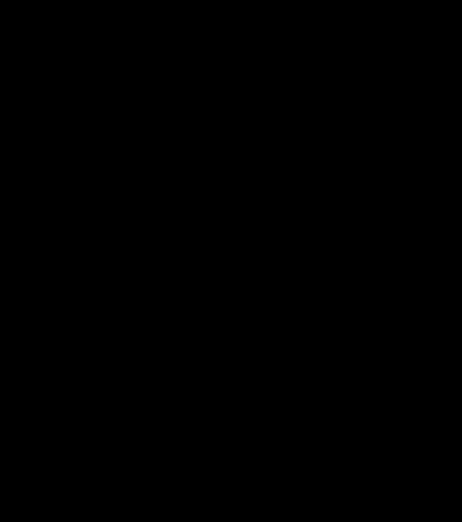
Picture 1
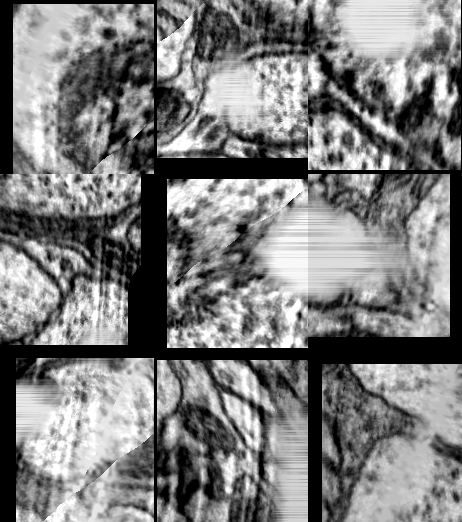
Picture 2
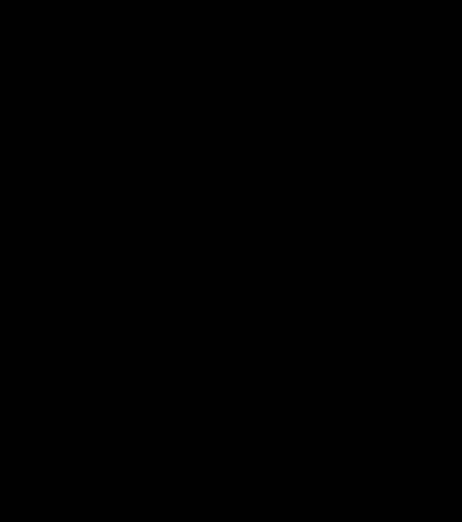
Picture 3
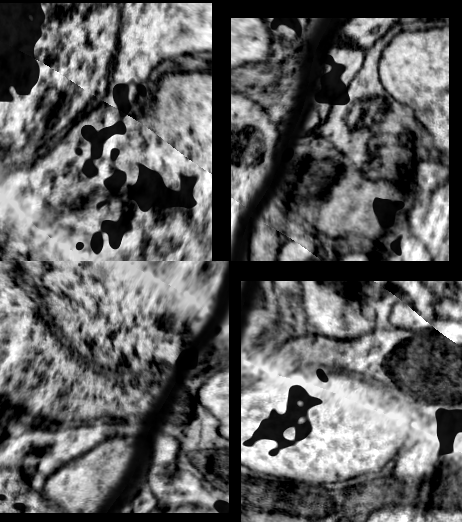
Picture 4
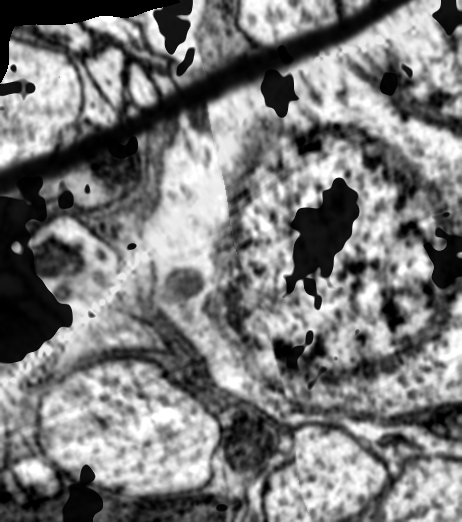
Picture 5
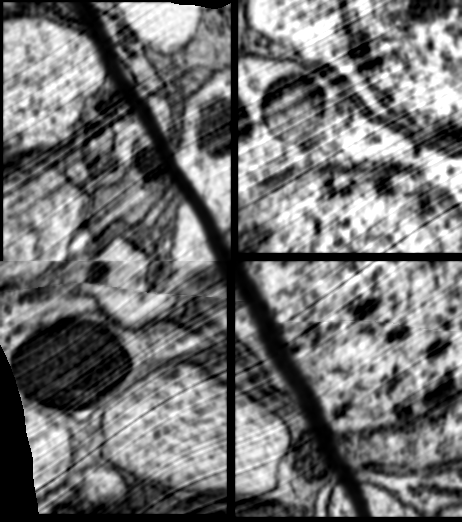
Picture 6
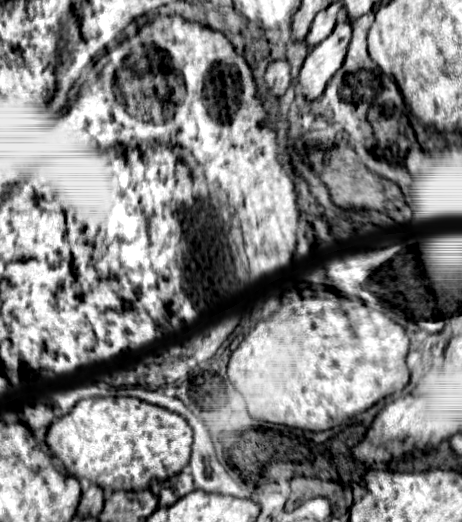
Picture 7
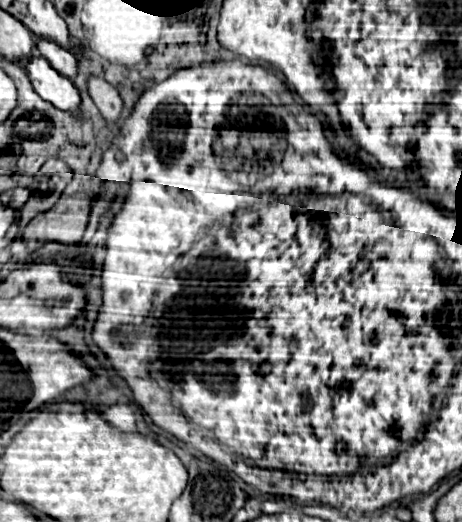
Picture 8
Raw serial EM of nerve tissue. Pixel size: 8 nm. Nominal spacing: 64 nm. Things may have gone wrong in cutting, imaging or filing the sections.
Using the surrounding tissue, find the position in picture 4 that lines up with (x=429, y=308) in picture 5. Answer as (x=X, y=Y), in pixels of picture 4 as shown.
(x=39, y=306)

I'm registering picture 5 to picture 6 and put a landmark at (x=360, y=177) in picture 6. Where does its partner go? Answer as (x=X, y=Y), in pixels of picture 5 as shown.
(x=333, y=133)

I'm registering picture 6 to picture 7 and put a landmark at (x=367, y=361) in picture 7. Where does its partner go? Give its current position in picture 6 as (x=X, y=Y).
(x=131, y=437)

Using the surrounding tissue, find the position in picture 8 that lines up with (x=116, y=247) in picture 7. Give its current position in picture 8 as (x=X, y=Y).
(x=311, y=294)

